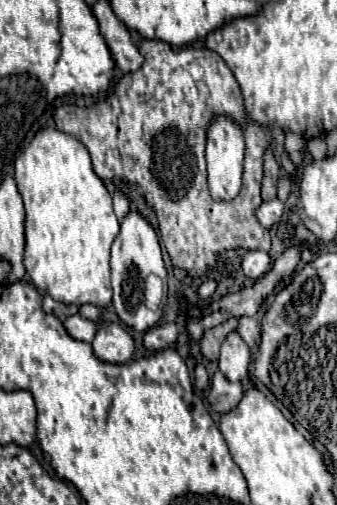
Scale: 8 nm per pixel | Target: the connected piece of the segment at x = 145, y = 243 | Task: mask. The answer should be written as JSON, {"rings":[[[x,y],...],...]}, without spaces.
{"rings":[[[128,211],[120,221],[120,233],[112,245],[112,287],[114,287],[114,309],[118,317],[134,331],[148,331],[162,317],[162,307],[150,309],[144,297],[144,283],[148,275],[158,275],[166,283],[166,265],[162,247],[152,223],[140,211]]]}

